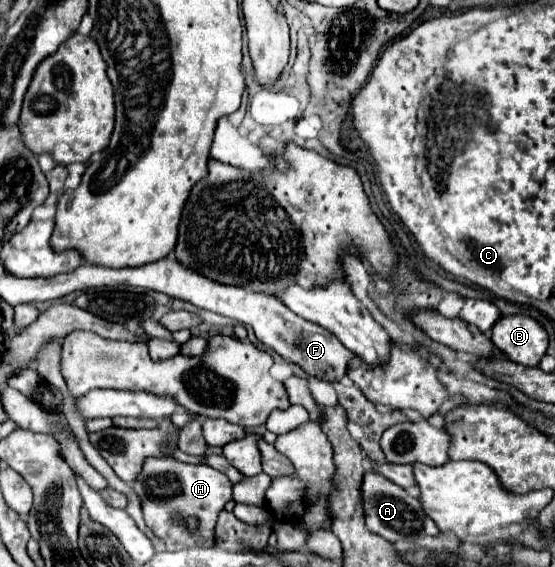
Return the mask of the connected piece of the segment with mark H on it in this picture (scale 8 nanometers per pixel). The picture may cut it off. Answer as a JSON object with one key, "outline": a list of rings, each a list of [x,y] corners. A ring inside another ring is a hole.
{"outline":[[[151,458],[143,464],[143,472],[137,476],[133,490],[143,500],[143,516],[147,526],[161,538],[169,540],[169,550],[181,550],[187,548],[193,540],[205,540],[213,542],[213,528],[217,522],[219,512],[223,506],[233,500],[233,484],[229,478],[211,468],[211,466],[193,466],[183,464],[175,458]],[[173,512],[179,512],[183,516],[197,516],[199,518],[199,530],[189,532],[185,526],[171,522]]]}

